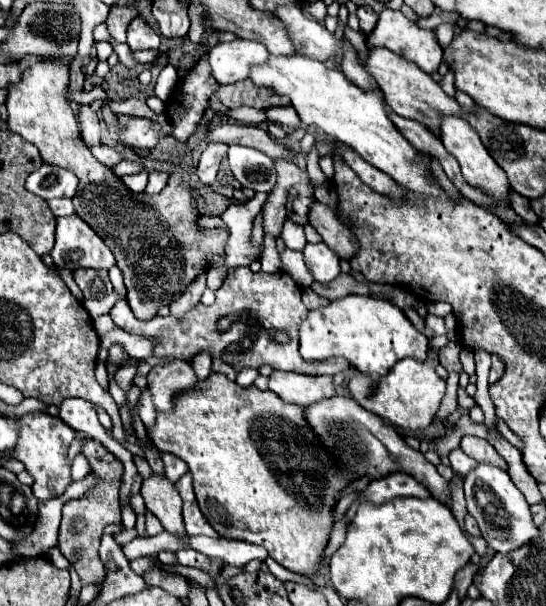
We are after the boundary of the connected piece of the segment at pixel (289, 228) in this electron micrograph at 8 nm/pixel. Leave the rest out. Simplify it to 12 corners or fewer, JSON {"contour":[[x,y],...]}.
{"contour":[[291,220],[283,224],[285,246],[303,250],[307,244],[303,228]]}

